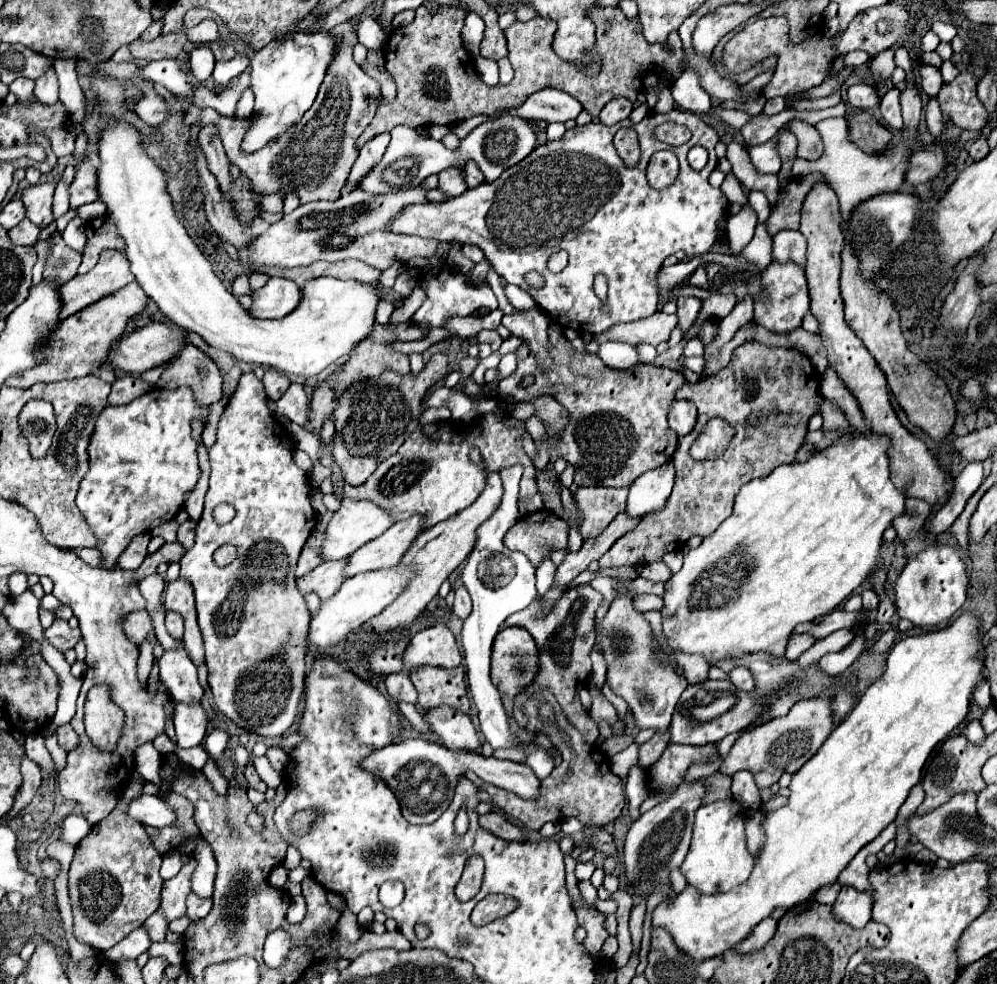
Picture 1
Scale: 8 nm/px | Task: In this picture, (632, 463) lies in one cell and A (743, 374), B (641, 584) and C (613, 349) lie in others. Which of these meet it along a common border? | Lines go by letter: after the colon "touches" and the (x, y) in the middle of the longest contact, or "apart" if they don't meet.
A: touches (676, 449)
B: apart
C: touches (613, 366)

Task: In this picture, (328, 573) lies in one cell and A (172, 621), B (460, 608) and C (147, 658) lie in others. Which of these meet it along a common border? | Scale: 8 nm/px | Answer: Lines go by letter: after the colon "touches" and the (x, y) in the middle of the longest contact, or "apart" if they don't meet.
A: apart
B: apart
C: apart

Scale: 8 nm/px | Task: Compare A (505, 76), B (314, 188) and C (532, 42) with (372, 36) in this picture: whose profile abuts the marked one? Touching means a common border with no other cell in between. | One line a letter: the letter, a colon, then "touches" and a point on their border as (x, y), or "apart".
A: apart
B: touches (356, 31)
C: touches (385, 42)

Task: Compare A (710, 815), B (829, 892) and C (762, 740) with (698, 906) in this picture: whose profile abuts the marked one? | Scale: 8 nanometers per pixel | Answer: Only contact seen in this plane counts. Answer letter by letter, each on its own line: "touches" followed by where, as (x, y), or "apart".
A: touches (727, 890)
B: touches (825, 886)
C: touches (817, 750)

